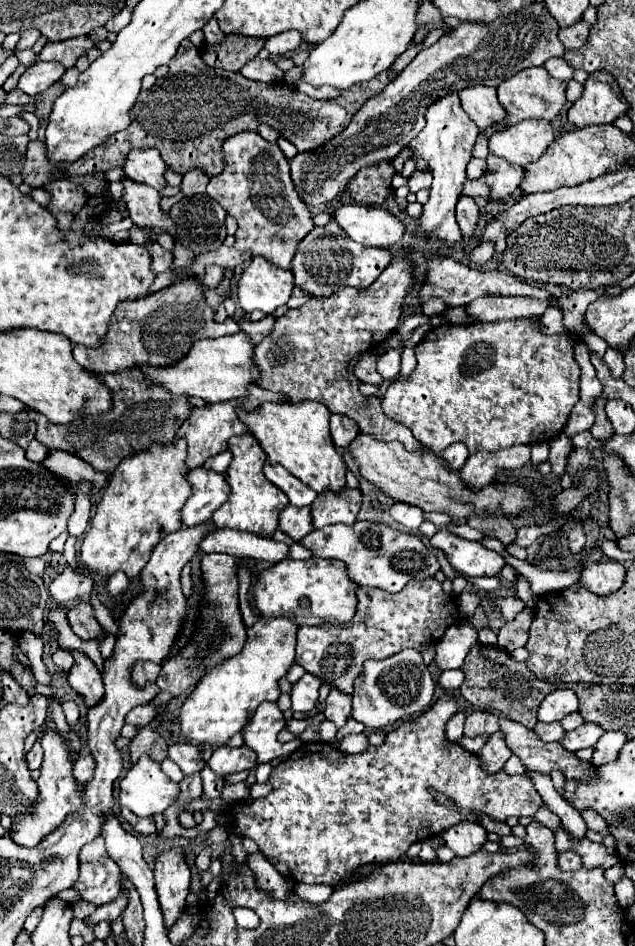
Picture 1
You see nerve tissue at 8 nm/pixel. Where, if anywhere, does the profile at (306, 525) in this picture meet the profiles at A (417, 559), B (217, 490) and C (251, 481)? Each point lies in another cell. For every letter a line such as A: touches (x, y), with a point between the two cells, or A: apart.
A: touches (306, 534)
B: apart
C: touches (279, 515)

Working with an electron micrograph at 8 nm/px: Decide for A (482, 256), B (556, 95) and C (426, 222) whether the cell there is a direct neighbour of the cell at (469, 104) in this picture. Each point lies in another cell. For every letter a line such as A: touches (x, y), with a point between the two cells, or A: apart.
A: apart
B: touches (501, 104)
C: touches (466, 113)

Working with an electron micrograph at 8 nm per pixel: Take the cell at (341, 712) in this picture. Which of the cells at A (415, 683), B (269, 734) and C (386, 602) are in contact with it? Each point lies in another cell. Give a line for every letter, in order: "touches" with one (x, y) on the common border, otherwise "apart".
A: touches (350, 704)
B: apart
C: touches (341, 690)

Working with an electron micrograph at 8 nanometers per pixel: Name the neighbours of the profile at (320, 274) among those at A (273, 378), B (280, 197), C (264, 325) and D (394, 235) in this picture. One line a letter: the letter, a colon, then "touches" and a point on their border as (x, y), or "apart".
A: touches (354, 286)
B: touches (298, 246)
C: apart
D: touches (353, 239)

